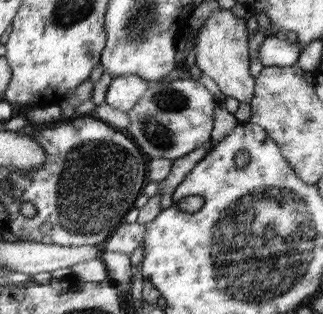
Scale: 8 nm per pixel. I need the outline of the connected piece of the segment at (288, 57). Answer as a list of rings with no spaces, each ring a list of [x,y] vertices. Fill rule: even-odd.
[[[269,35],[259,47],[258,57],[264,66],[293,66],[298,61],[302,46],[288,42],[280,35]]]

